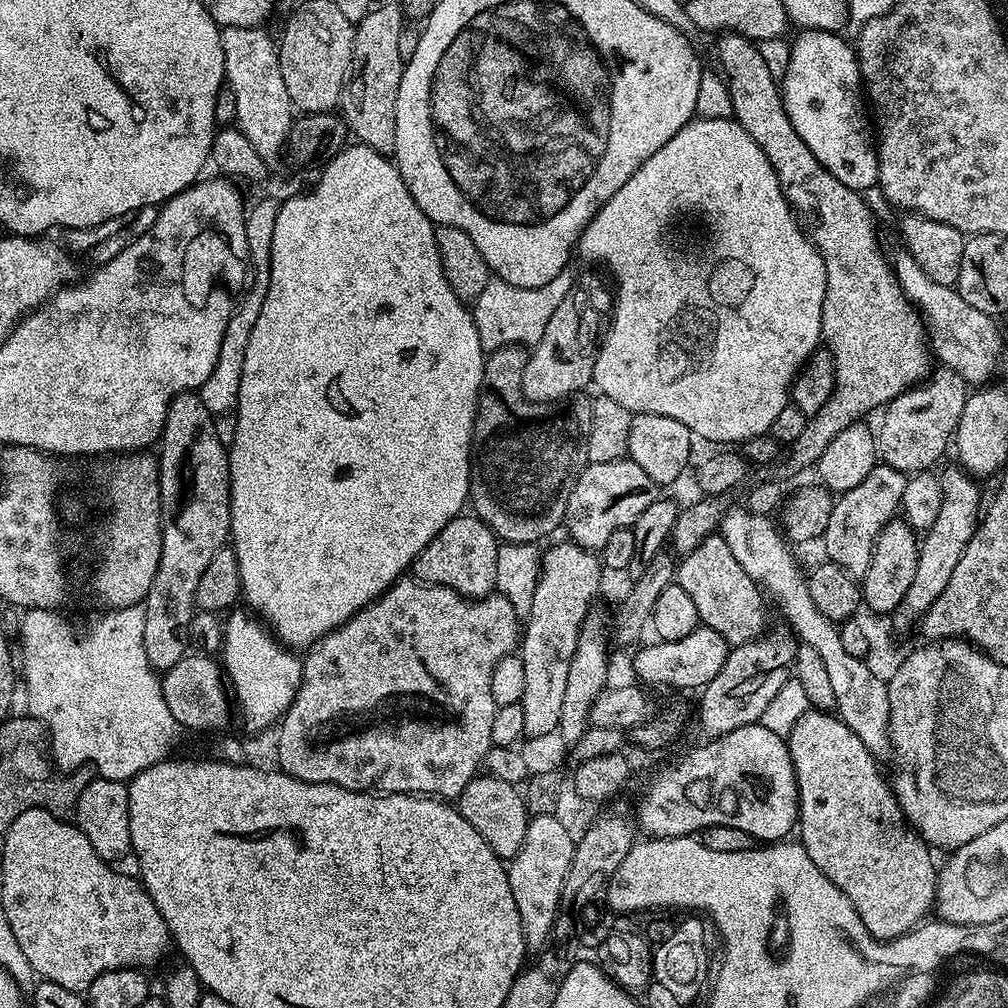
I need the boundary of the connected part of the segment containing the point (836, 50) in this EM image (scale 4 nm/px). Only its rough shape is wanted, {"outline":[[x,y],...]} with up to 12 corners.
{"outline":[[810,28],[782,77],[798,138],[867,193],[878,158],[857,49]]}

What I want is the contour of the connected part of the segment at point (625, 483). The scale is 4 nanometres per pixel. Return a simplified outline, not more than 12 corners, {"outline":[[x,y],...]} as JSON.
{"outline":[[630,459],[588,464],[567,493],[571,543],[606,546],[658,498]]}

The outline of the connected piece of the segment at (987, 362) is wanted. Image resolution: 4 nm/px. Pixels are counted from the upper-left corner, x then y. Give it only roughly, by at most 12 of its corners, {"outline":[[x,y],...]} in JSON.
{"outline":[[907,248],[890,263],[924,317],[935,359],[987,385],[999,323],[934,282]]}

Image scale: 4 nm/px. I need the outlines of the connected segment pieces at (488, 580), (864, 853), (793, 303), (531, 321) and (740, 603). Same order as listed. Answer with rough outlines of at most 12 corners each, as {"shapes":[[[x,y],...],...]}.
{"shapes":[[[475,514],[446,522],[410,572],[469,598],[497,591],[498,537]],[[786,737],[798,840],[872,939],[933,911],[938,864],[862,738]],[[693,118],[582,240],[592,375],[771,433],[826,266],[735,118]],[[491,279],[472,302],[485,353],[534,346],[575,284]],[[723,536],[683,553],[680,584],[730,646],[765,631],[765,593]]]}

